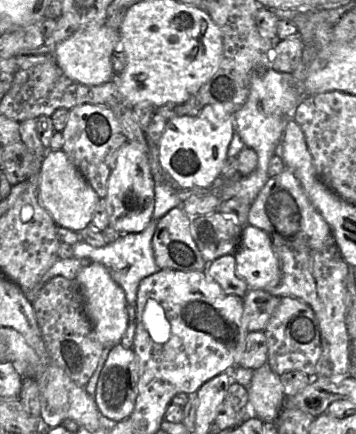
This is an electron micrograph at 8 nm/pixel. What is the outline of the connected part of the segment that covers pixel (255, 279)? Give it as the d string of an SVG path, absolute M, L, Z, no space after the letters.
M247 224L234 252L237 275L252 290L268 291L281 280L278 257L273 251L269 235L262 229Z

